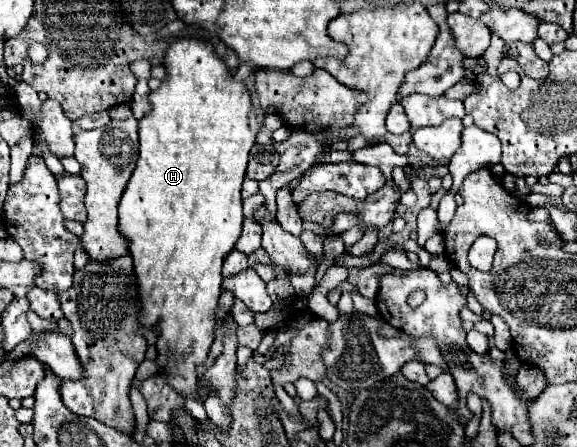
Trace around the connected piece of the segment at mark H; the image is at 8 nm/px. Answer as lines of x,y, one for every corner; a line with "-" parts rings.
180,38
166,50
166,78
156,92
150,92
152,112
138,122
140,158
136,170
122,194
118,208
118,226
128,240
134,260
138,294
142,296
142,326
160,328
158,370
170,380
176,392
186,396
186,412
206,422
202,402
194,400
196,368
206,360
214,342
218,298
222,294
222,262
234,248
242,232
242,180
248,154
260,128
252,108
250,94
242,82
236,82
226,64
214,56
214,48
196,38

